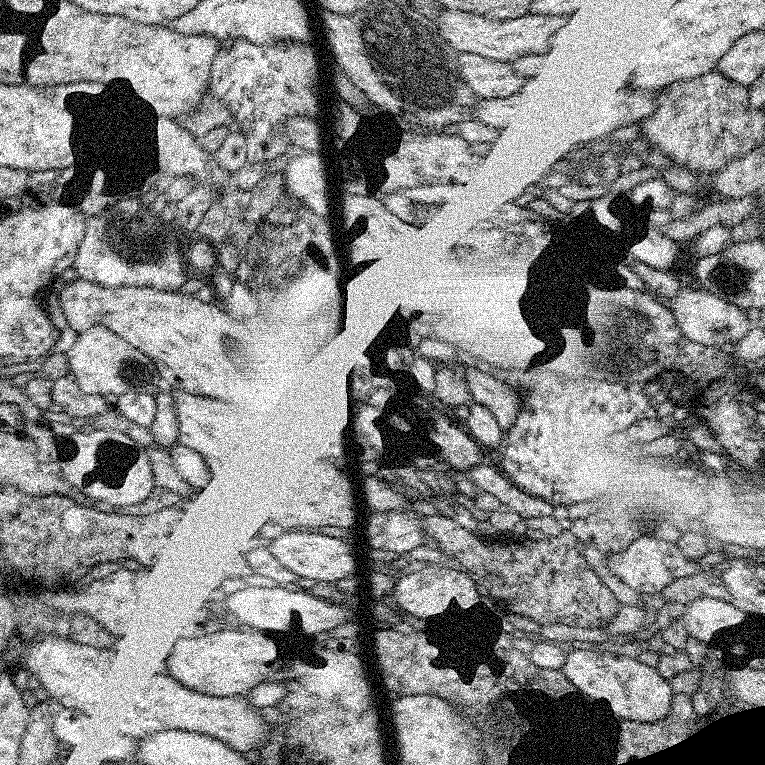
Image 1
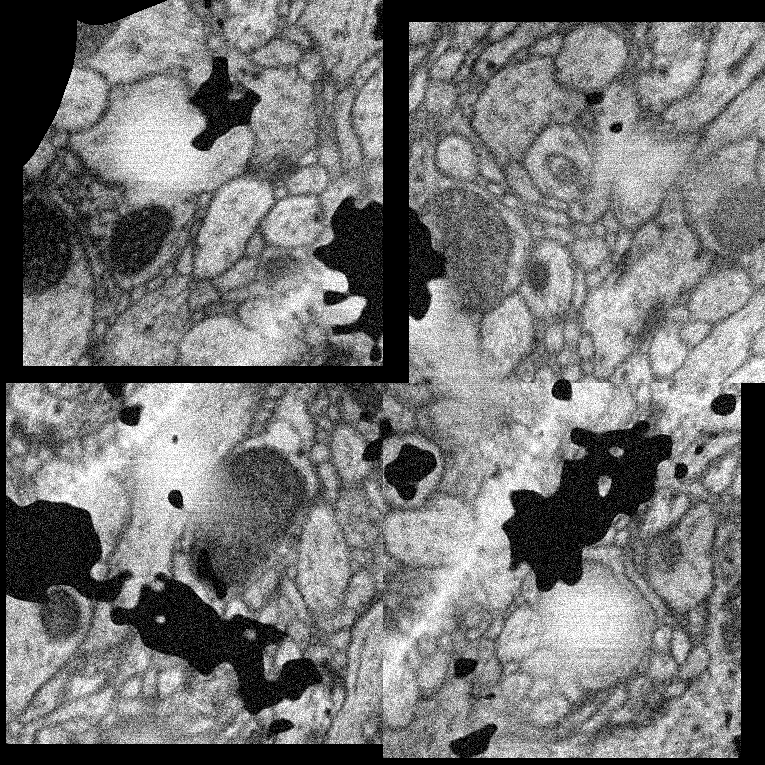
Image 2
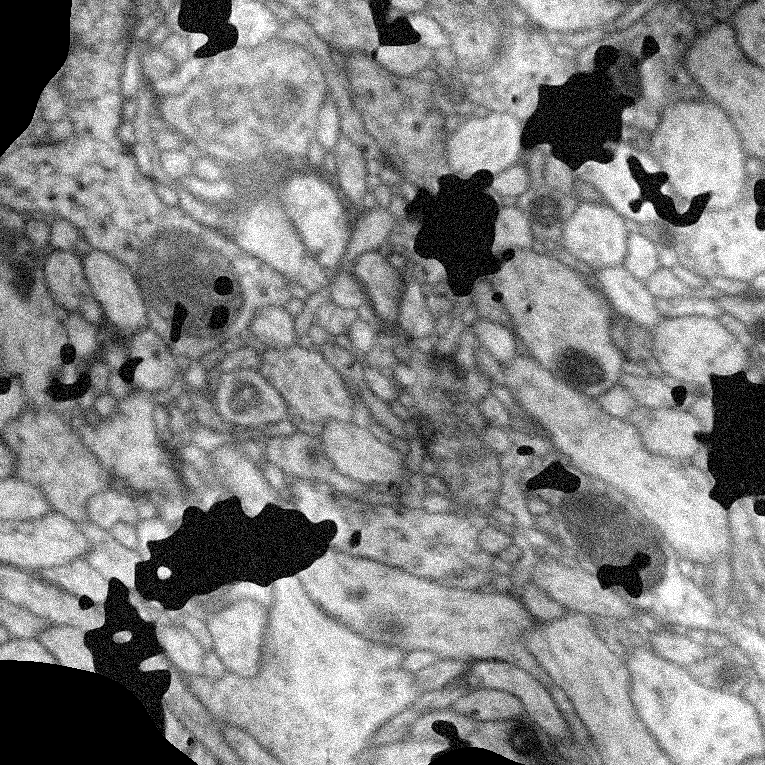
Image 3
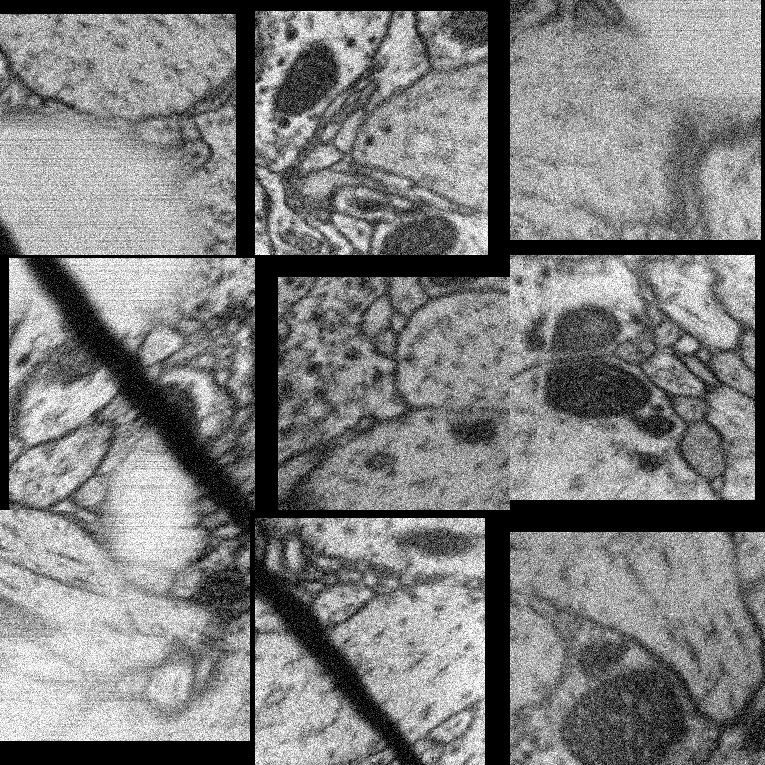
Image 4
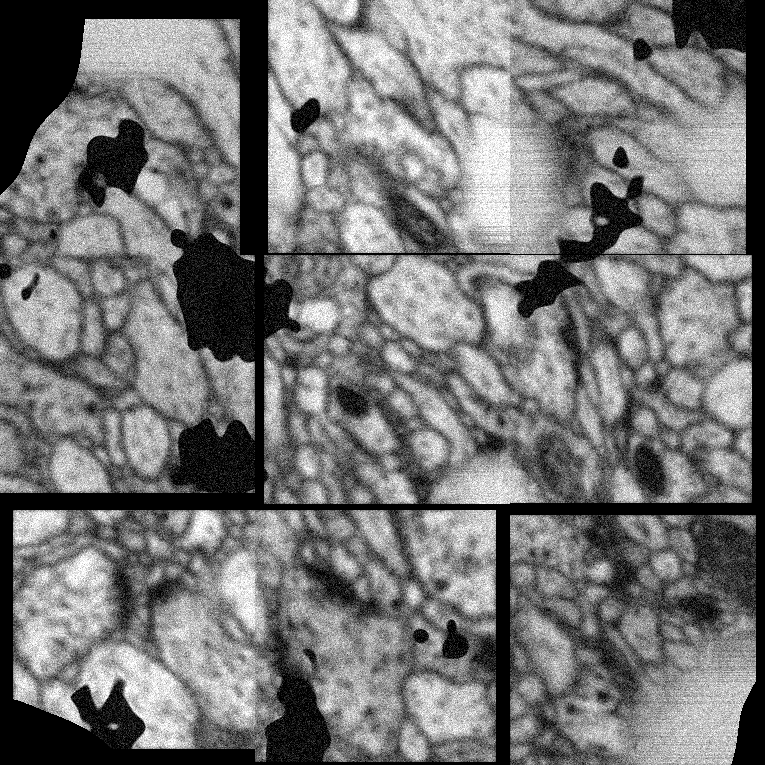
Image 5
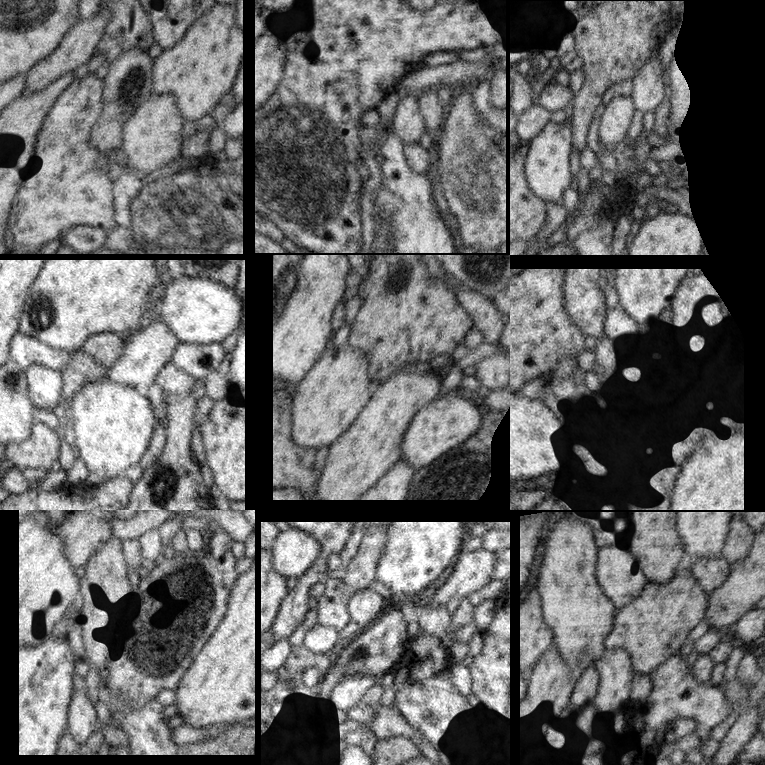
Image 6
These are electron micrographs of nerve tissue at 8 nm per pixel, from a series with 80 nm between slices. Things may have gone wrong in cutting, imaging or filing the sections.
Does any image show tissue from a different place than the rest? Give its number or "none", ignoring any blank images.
4

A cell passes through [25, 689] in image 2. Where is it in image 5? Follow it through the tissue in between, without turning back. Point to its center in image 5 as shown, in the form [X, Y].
[169, 375]

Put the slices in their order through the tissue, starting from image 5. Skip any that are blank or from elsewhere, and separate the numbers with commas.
5, 1, 6, 3, 2

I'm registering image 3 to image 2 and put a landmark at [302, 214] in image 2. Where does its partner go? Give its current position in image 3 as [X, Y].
[601, 241]

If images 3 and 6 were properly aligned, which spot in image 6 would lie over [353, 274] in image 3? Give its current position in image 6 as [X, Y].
[380, 607]

